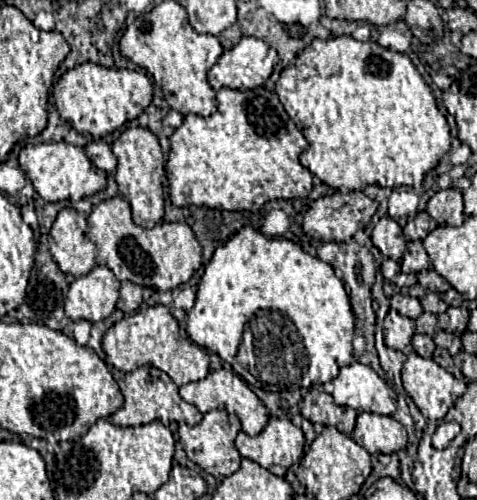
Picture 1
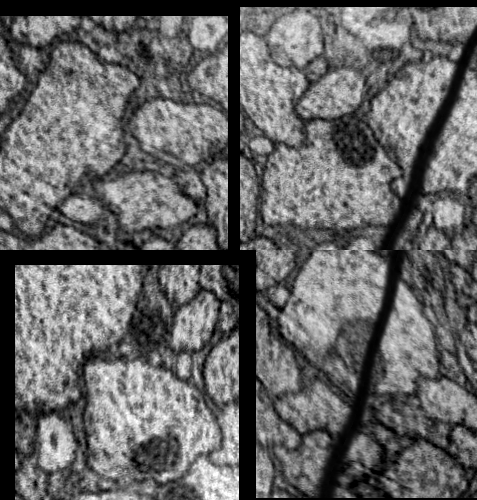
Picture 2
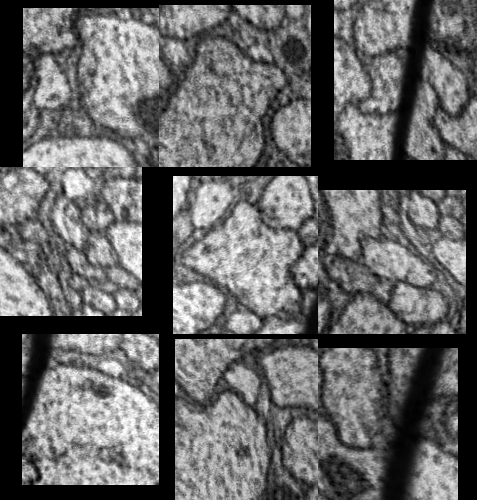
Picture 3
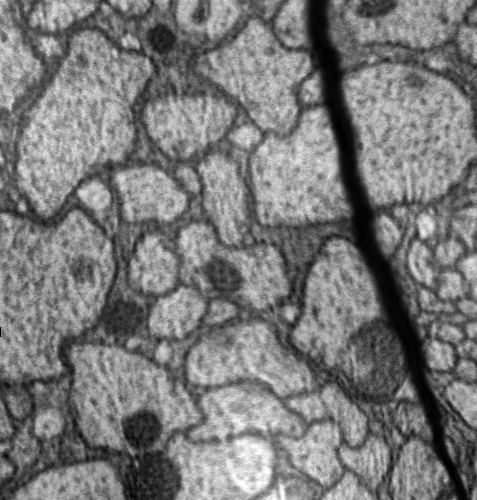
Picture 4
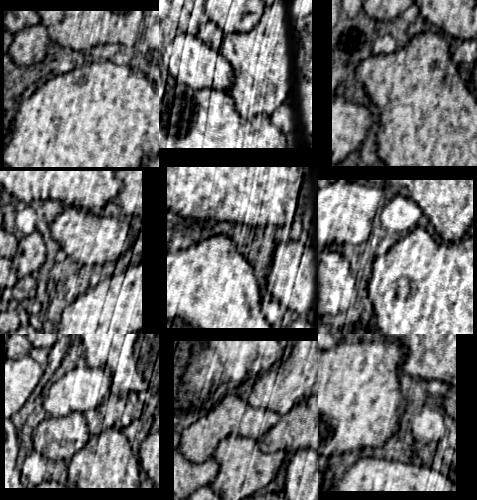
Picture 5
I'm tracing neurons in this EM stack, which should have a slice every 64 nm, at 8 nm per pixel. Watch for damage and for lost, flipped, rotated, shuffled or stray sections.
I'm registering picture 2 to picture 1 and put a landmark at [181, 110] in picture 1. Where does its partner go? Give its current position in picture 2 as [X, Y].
[273, 137]

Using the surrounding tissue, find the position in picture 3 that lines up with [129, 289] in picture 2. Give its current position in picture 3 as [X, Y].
[260, 460]

